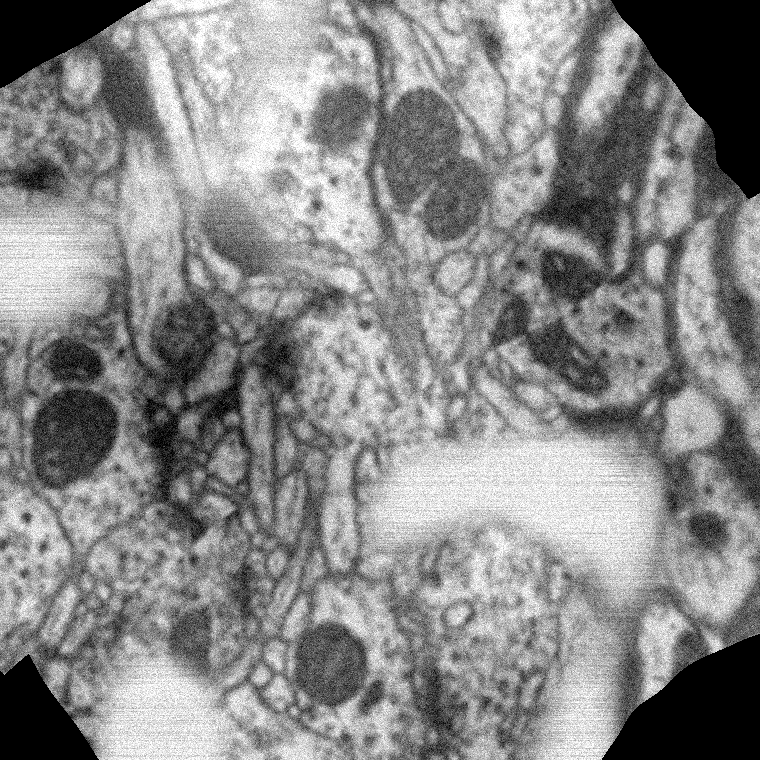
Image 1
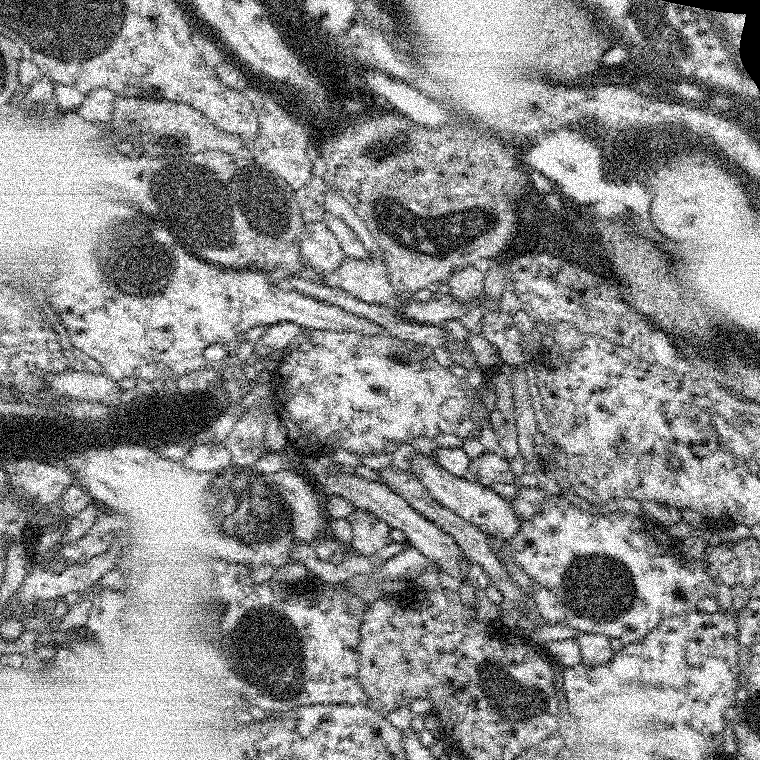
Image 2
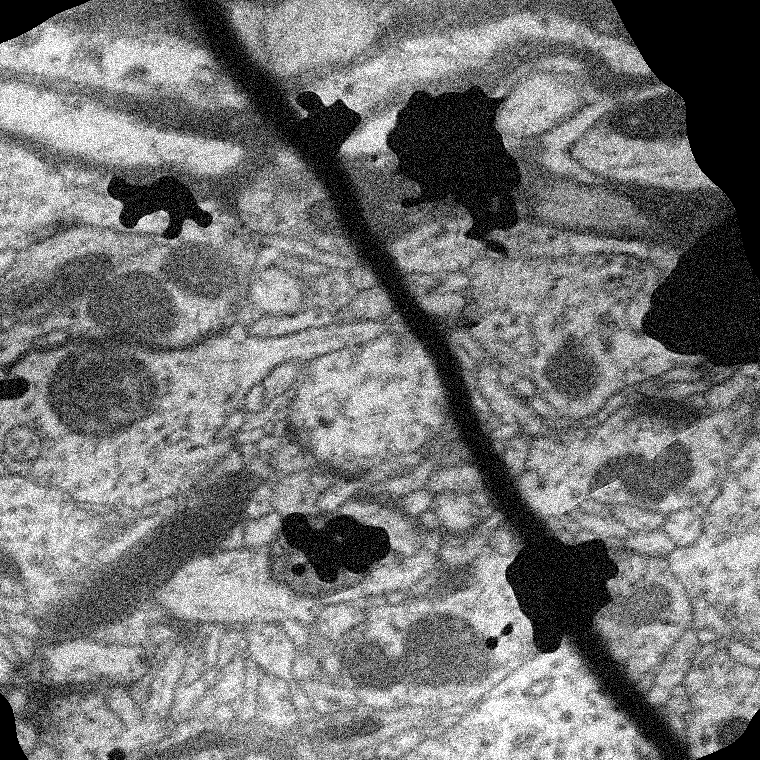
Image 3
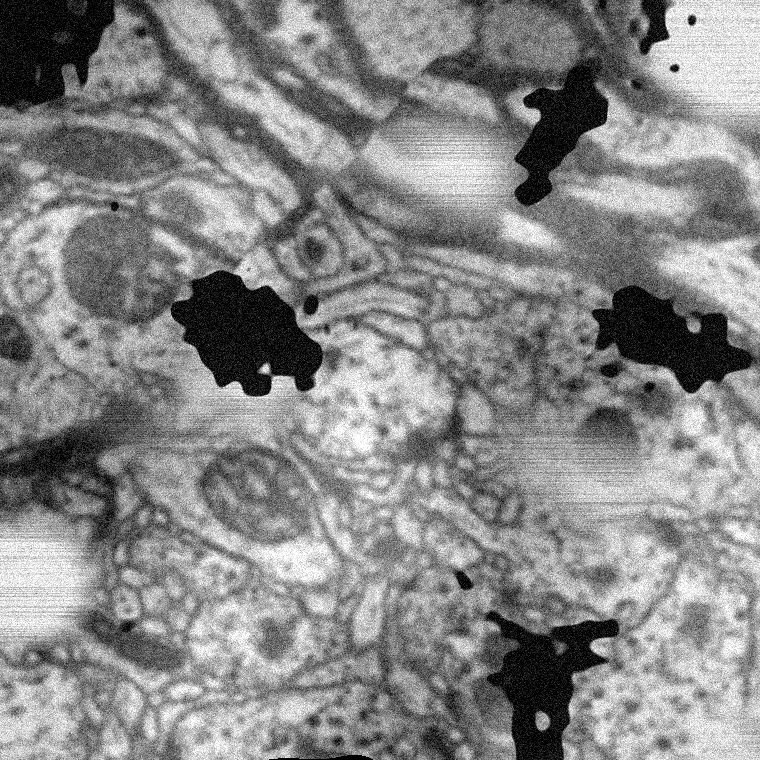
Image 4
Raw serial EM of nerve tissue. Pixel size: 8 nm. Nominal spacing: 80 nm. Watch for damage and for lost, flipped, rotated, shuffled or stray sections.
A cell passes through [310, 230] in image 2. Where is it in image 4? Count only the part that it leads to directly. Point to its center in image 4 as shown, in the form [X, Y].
[320, 248]

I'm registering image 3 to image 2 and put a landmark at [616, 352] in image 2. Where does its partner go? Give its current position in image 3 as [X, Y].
[540, 263]

